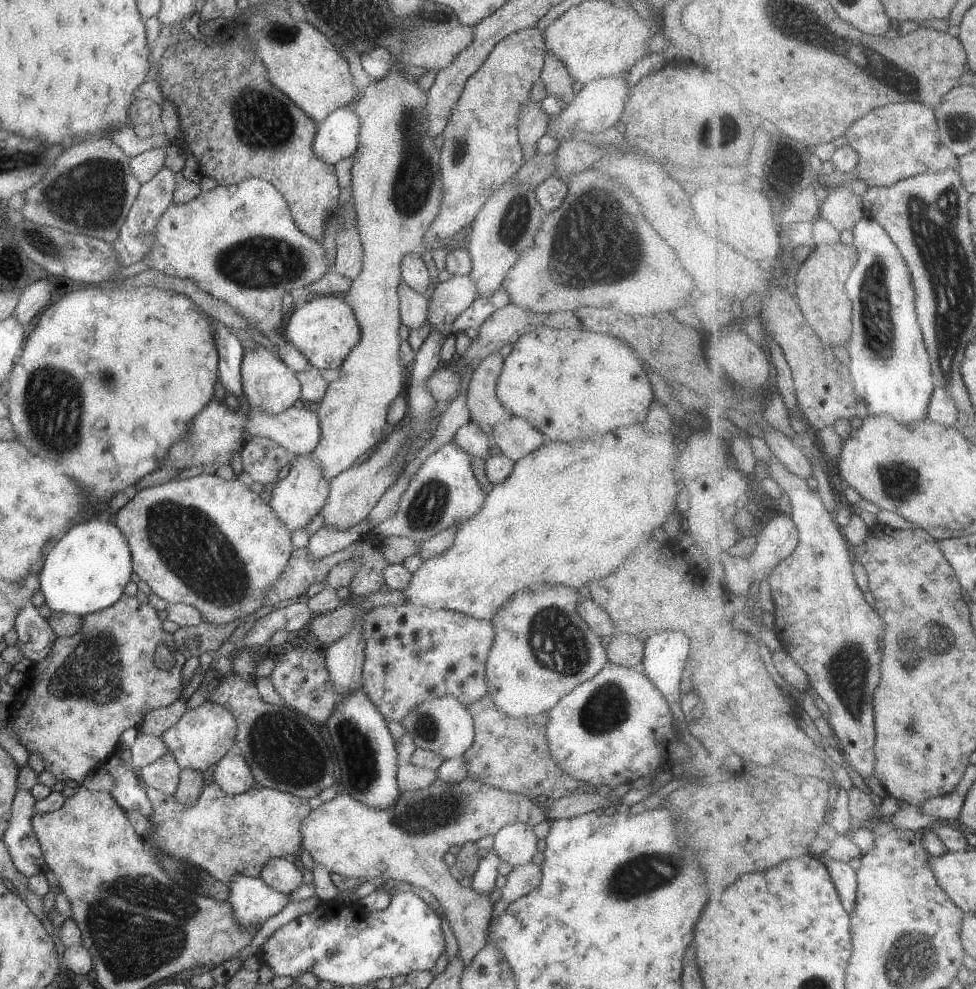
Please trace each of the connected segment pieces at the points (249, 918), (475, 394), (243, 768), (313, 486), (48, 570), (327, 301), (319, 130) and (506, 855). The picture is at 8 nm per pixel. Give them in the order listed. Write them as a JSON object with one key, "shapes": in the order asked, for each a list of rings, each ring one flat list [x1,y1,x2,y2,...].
{"shapes":[[[233,876,226,900,239,927,255,929,287,904,288,895,269,888,260,877]],[[499,352,490,353,474,368,469,379,465,406,470,421,493,428,507,422,512,415,503,408,496,396,496,380,502,369]],[[232,750,225,754,213,768,213,781,225,794,241,794,254,783,252,770,242,756]],[[310,455,293,456,290,462,289,474,276,481,275,488,270,491,270,498,267,502,269,510,275,512,275,516,289,530,289,534,299,528,306,528,311,518,318,514,319,508,323,506,327,490,329,490,327,480,323,480,323,476,321,476,319,464,313,462]],[[97,516,75,524,47,552,38,574,39,591,51,612,82,618,114,604,122,596,131,573,131,554,125,538,114,524]],[[323,295,303,302,303,306,289,316,284,338,316,369,337,368,358,343,360,328,352,308,343,301,342,296]],[[349,106,337,107,317,124,312,140,313,154,333,166,351,157,358,145,359,127,359,117]],[[522,823,503,826,493,836,494,854,512,867,528,864,537,853,537,839,531,827]]]}

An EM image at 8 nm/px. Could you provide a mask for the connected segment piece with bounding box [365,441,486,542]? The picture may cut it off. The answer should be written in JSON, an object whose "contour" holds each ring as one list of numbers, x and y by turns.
{"contour":[[451,441,439,446,419,464,419,468,409,478,409,484,399,496,395,514,371,528,365,536,380,541,395,536,423,542,449,528,451,524,458,524,459,527,465,523,481,508,486,496,475,480,471,459,469,454,460,450]]}

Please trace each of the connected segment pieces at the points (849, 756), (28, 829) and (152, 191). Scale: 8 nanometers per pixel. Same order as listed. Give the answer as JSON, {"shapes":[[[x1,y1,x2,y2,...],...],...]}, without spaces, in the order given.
{"shapes":[[[751,437,751,446,757,463,769,467,770,478,789,496,792,518,800,535,795,552,785,558,769,577,774,599,776,619,775,634,782,648,805,670,810,686,828,706,827,721,833,729,833,737,841,746,841,754,862,778,875,777,876,758,876,713,875,692,880,687,883,664,883,635,885,620,879,612,865,602,863,590,859,589,853,570,851,546,846,541,843,529,836,524,835,513,827,512,819,492,809,488,807,480,797,478,777,458,766,441]],[[16,790,10,807,9,826,1,836,15,869,27,878,46,871,40,845,33,832,33,802,36,801,30,792]],[[160,168,147,182,140,185,136,197,129,207,118,235,112,240,112,249,121,266,129,266,139,262,150,251,154,241,154,228,161,213,171,204,172,192,176,187,171,170]]]}

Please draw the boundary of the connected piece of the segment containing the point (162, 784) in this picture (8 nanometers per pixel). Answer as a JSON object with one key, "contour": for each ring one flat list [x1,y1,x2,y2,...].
{"contour":[[165,750,161,758,136,771,143,787,150,787,169,795,175,793,179,772,179,766,169,750]]}

